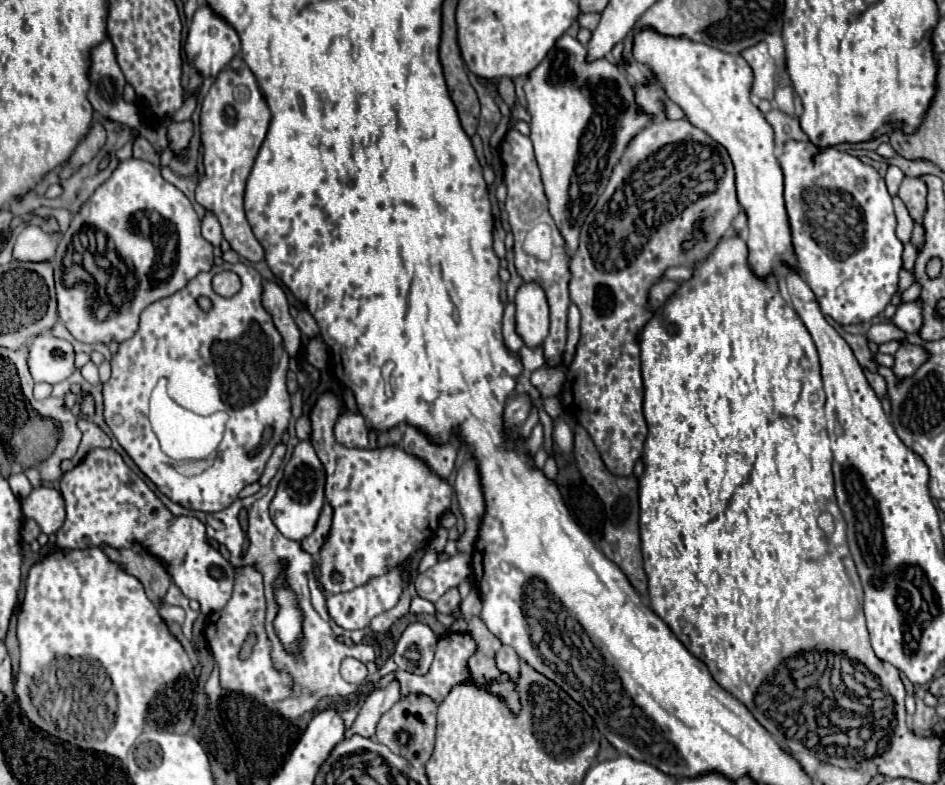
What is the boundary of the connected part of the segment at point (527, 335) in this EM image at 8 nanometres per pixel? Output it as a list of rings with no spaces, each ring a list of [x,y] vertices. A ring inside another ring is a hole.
[[[523,284],[515,296],[515,330],[527,348],[543,344],[549,332],[549,306],[539,284]]]

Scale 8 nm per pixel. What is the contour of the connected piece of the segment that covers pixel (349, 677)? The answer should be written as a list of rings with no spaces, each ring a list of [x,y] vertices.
[[[343,658],[341,662],[341,676],[347,680],[347,682],[355,682],[355,684],[361,684],[367,676],[367,668],[363,662],[355,660],[355,658]]]

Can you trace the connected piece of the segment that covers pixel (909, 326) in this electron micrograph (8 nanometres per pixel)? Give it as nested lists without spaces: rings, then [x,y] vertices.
[[[919,302],[901,304],[901,306],[897,308],[897,312],[893,314],[891,322],[893,322],[899,330],[903,330],[903,332],[907,332],[907,334],[919,332],[919,328],[921,328],[921,324],[923,324]]]

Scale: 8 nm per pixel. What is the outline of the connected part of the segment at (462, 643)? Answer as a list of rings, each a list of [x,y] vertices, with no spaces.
[[[447,634],[447,636],[439,638],[439,642],[437,642],[437,652],[435,652],[435,658],[433,658],[429,674],[419,676],[419,674],[413,674],[413,672],[397,670],[397,672],[381,678],[377,682],[377,688],[383,688],[383,684],[389,684],[393,678],[397,678],[403,684],[403,696],[401,698],[405,698],[411,692],[423,692],[423,694],[431,696],[435,702],[441,702],[455,684],[461,684],[461,682],[467,680],[467,676],[469,676],[467,674],[467,658],[475,652],[475,648],[477,648],[475,640],[469,634]]]

